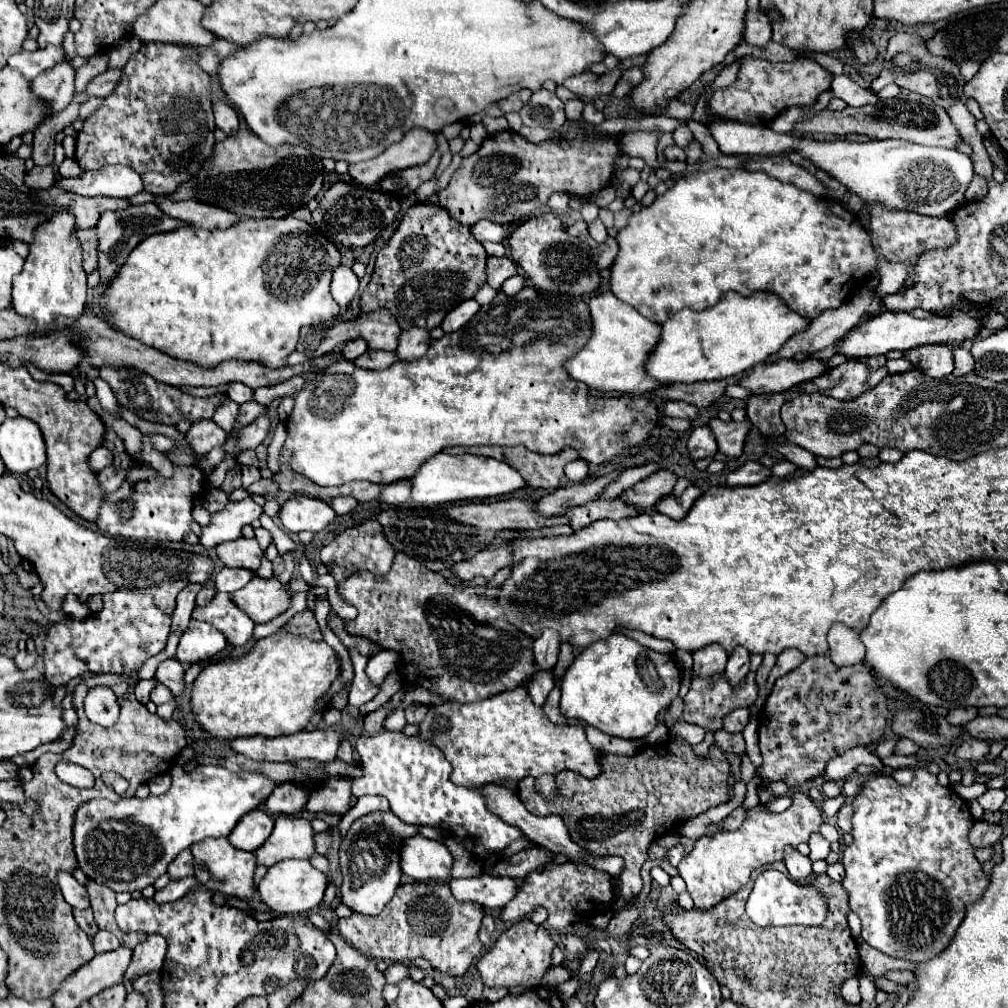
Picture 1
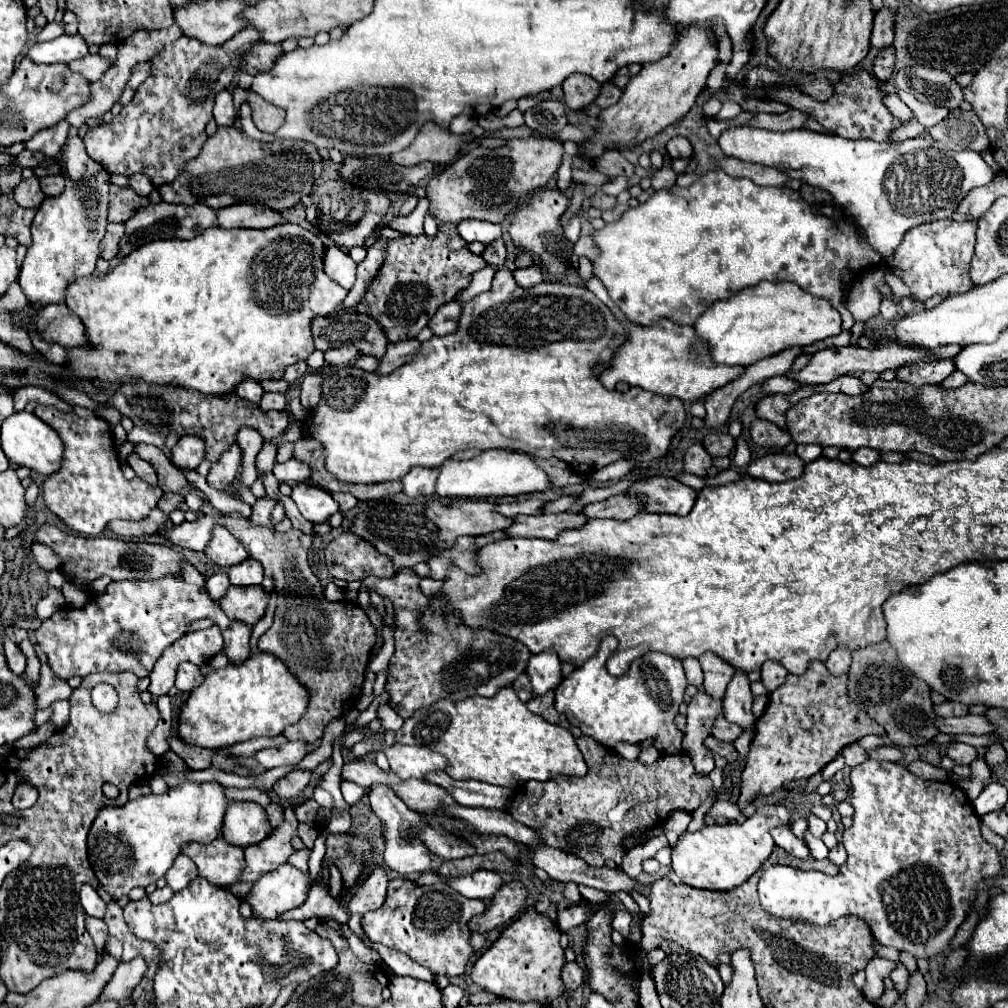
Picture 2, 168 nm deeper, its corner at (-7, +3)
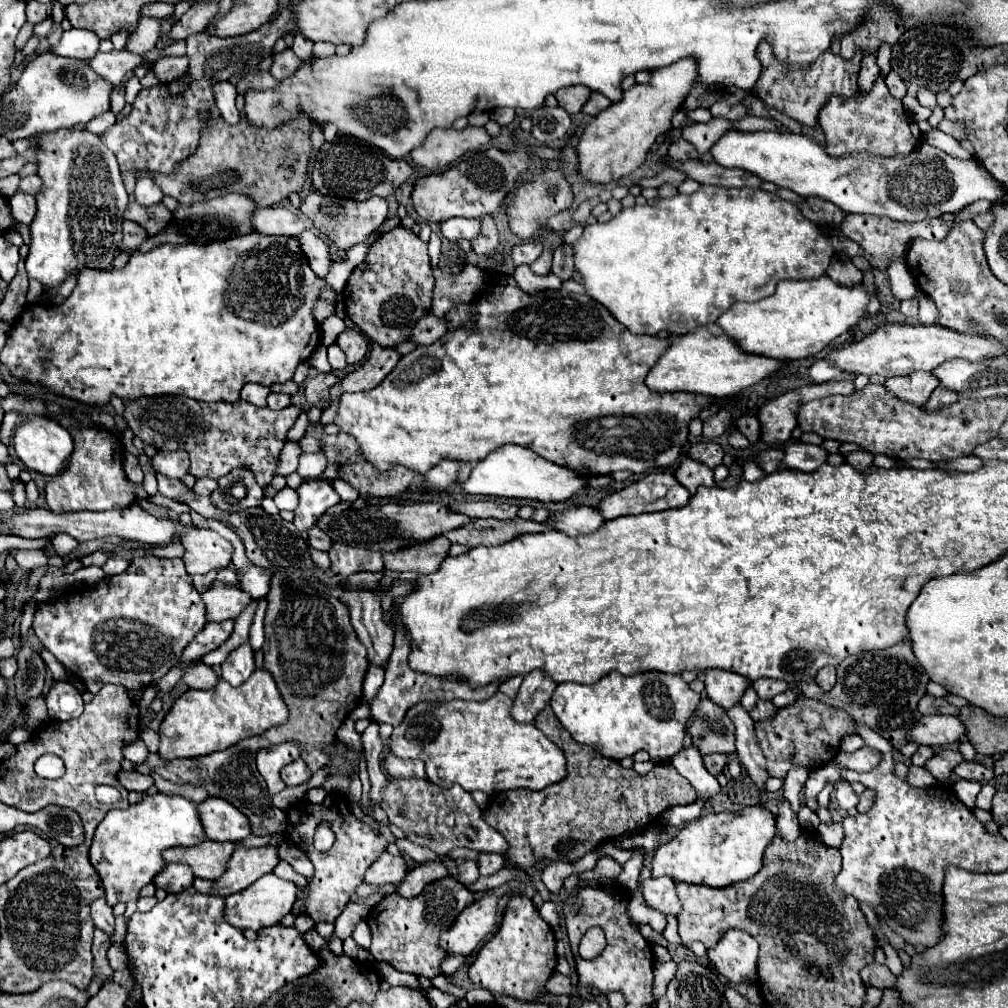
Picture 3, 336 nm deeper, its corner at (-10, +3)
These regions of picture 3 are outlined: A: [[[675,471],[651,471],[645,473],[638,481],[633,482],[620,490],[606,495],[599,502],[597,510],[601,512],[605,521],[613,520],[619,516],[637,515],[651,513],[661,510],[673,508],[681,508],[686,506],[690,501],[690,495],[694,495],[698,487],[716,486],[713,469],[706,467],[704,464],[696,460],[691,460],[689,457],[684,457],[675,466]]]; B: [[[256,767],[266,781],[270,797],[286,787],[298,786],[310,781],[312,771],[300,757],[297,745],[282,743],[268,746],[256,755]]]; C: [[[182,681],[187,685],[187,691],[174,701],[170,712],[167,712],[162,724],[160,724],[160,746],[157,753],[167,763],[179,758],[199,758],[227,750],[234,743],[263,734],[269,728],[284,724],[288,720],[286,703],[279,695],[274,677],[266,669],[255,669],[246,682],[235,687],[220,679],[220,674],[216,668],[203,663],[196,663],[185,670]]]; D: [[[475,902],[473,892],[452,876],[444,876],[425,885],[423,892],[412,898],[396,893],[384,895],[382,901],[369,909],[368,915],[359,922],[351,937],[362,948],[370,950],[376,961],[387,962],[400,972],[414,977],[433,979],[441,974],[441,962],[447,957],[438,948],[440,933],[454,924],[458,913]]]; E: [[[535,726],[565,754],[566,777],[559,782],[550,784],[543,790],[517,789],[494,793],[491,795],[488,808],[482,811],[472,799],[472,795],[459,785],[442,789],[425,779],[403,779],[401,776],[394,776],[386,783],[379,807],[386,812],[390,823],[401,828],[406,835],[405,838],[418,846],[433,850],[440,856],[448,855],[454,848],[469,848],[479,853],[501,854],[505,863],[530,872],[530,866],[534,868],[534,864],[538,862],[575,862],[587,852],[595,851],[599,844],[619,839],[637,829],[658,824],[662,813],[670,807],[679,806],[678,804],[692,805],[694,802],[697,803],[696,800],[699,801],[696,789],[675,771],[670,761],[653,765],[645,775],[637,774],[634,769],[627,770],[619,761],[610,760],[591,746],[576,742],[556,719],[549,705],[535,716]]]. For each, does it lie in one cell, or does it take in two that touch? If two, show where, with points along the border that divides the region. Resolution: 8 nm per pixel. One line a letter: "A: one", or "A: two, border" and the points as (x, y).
A: two, border (673, 472), (674, 478), (691, 494)
B: two, border (300, 758), (297, 757), (280, 770), (279, 775), (286, 786)
C: two, border (219, 678), (217, 683), (210, 689), (188, 688)
D: two, border (364, 919), (371, 935), (369, 949)
E: two, border (483, 811), (481, 816), (506, 842), (503, 855)

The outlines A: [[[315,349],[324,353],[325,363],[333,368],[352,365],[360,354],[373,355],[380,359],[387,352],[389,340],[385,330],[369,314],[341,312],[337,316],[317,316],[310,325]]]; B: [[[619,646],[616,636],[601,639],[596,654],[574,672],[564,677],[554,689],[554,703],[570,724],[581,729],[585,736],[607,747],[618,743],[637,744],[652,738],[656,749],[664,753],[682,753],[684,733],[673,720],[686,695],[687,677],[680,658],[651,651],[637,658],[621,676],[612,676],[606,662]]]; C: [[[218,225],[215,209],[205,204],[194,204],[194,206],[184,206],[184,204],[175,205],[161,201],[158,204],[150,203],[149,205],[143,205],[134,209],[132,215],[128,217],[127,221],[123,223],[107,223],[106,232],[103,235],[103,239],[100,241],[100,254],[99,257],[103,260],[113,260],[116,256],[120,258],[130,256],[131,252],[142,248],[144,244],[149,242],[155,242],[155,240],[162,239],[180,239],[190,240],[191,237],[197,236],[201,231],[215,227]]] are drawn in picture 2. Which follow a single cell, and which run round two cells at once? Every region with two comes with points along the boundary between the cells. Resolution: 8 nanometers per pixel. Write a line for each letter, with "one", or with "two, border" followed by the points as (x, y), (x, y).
A: two, border (323, 352), (338, 345), (351, 343), (360, 353)
B: one
C: two, border (122, 223), (123, 234), (117, 244), (118, 255)

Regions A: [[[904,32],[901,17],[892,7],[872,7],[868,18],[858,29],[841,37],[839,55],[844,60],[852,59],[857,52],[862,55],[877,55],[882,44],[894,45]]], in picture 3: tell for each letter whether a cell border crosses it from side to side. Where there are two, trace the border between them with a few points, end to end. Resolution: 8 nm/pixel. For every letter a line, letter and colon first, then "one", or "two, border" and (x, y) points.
A: one

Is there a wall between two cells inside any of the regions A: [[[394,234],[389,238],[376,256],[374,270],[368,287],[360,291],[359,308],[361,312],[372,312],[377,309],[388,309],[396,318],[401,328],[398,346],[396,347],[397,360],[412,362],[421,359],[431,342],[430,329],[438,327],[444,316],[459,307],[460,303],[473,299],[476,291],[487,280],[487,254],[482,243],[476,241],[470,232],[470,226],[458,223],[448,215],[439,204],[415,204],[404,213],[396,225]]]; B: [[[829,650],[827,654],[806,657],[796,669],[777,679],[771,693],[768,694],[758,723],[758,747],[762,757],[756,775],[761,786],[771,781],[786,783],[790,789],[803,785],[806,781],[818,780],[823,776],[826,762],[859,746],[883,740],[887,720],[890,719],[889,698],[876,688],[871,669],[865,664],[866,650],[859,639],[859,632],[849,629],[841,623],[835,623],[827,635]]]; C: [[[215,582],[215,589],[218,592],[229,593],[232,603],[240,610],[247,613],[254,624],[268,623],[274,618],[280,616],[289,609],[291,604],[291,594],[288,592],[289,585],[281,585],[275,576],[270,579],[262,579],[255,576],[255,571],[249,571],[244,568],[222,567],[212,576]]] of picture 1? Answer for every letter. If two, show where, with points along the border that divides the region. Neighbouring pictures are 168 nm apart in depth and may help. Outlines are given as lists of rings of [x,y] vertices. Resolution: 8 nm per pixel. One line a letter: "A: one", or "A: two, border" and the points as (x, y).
A: two, border (428, 330), (419, 326), (411, 326), (401, 331)
B: two, border (828, 654), (829, 658), (839, 666), (863, 661)
C: two, border (255, 576), (239, 589), (228, 592)

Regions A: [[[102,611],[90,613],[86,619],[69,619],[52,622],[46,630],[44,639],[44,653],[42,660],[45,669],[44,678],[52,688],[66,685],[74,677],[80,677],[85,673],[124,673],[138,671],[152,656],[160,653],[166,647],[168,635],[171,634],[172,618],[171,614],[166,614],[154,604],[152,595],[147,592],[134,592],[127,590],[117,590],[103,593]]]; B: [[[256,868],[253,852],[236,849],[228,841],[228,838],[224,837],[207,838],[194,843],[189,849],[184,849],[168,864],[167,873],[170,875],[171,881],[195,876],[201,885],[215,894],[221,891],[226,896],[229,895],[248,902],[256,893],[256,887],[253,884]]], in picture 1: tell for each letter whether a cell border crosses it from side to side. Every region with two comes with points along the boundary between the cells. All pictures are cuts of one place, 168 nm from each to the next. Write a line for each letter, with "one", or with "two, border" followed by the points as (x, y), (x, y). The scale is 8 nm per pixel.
A: one
B: two, border (189, 848), (192, 862), (195, 875)

